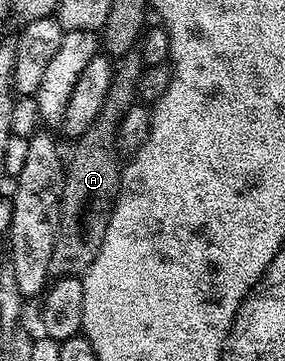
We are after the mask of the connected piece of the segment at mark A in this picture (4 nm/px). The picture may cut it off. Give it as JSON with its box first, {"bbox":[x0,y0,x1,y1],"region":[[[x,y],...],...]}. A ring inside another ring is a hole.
{"bbox":[49,50,144,277],"region":[[[132,50],[118,57],[114,65],[115,76],[111,80],[105,106],[101,106],[101,114],[97,114],[93,126],[89,126],[89,130],[85,130],[85,134],[74,141],[75,153],[72,154],[71,160],[69,156],[66,161],[63,193],[59,196],[59,225],[53,242],[53,262],[49,262],[52,277],[86,276],[89,266],[93,266],[93,258],[97,258],[97,250],[101,250],[101,242],[105,242],[105,230],[109,230],[109,218],[113,214],[115,199],[119,196],[121,160],[115,157],[117,129],[123,120],[123,115],[130,110],[132,104],[136,103],[144,67],[142,51]]]}

